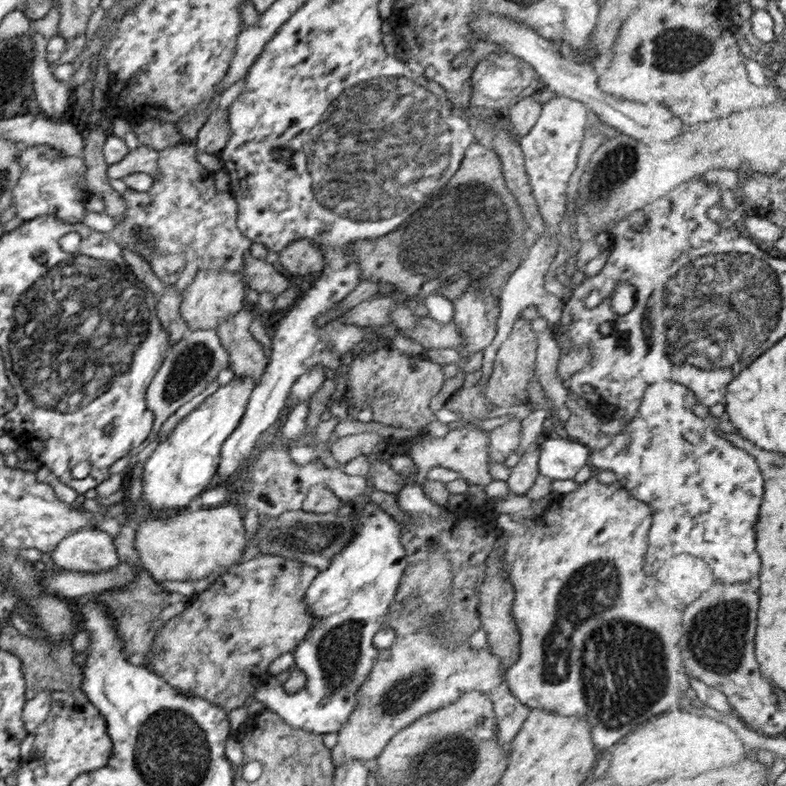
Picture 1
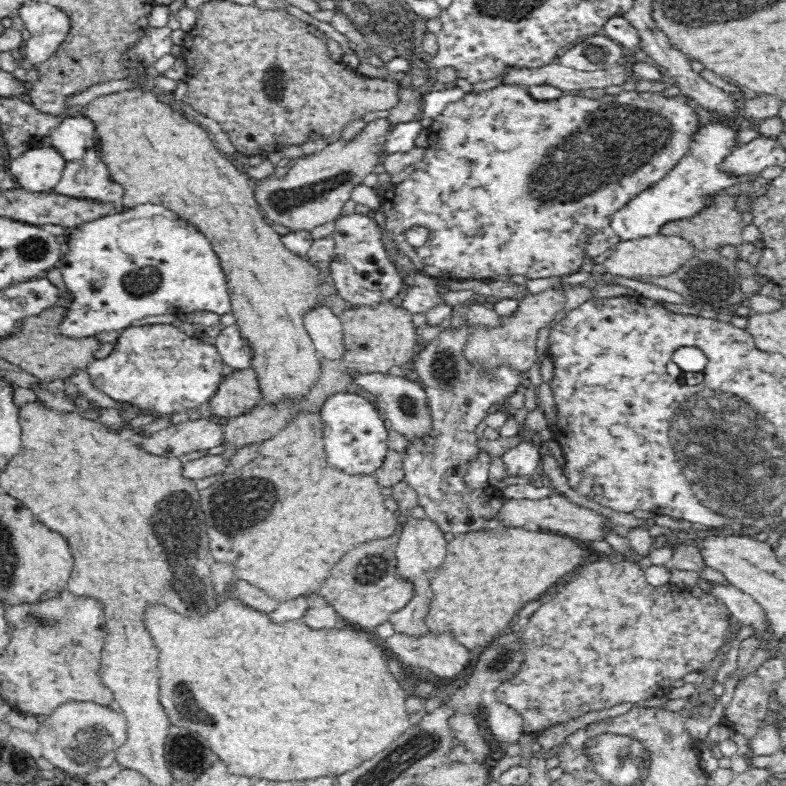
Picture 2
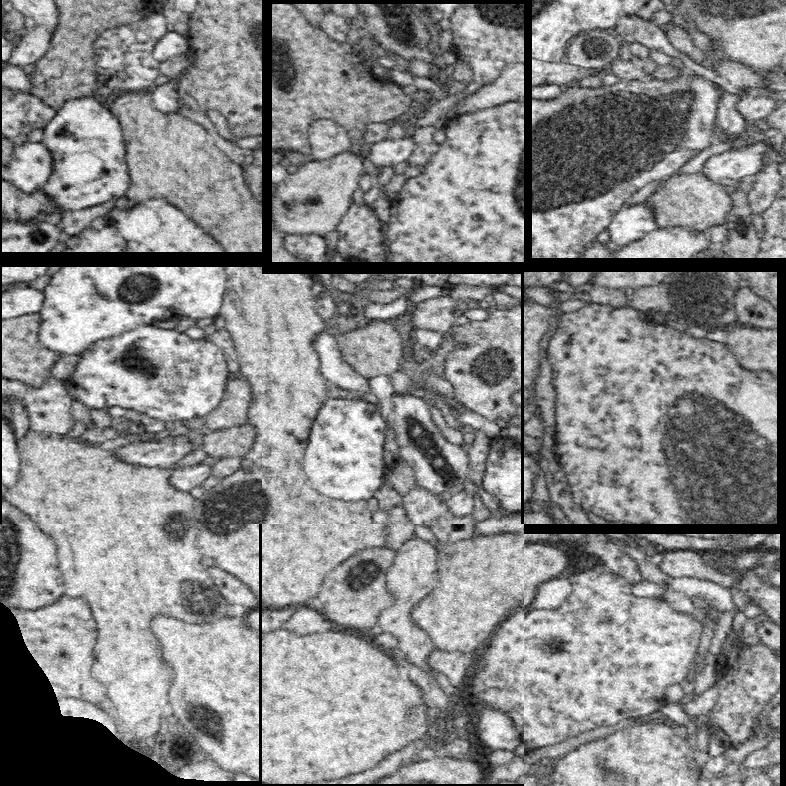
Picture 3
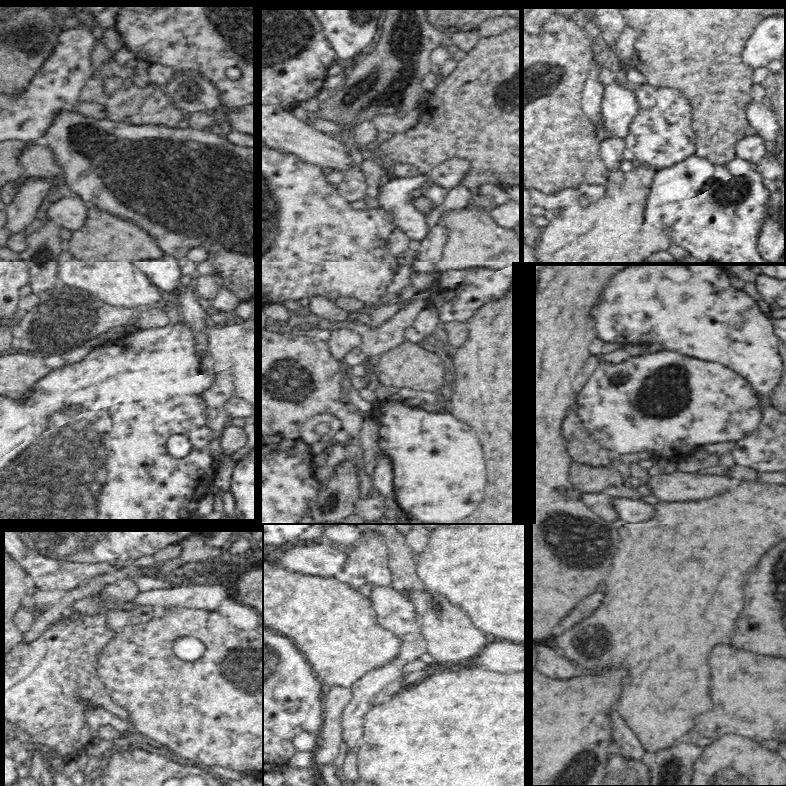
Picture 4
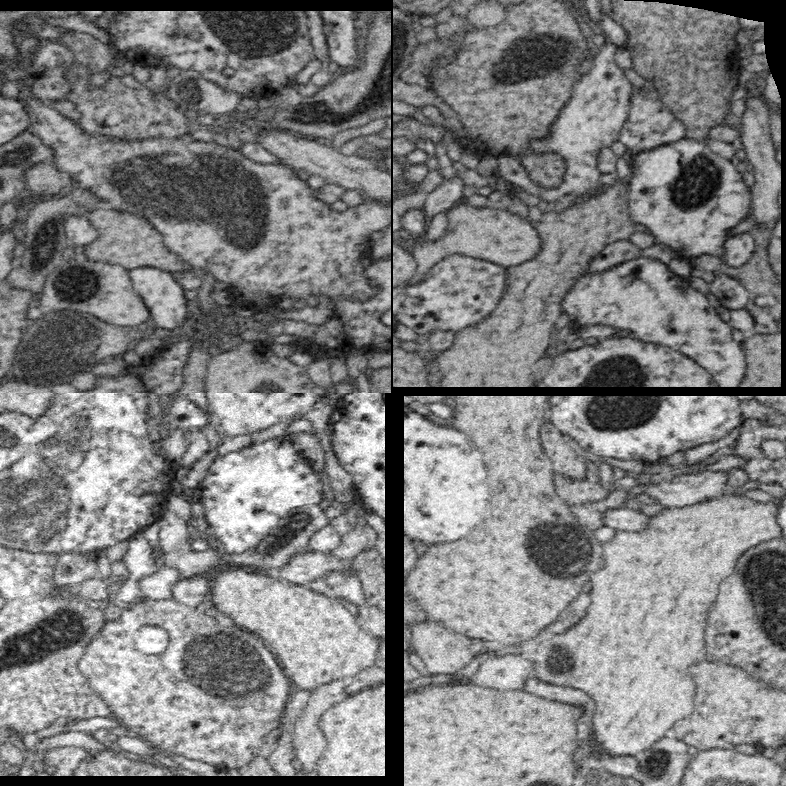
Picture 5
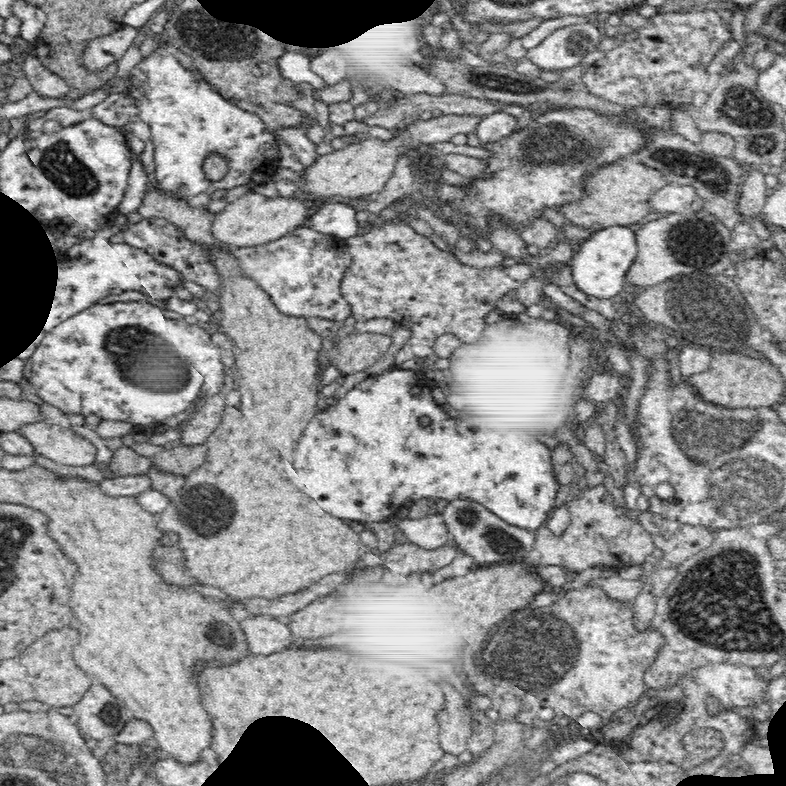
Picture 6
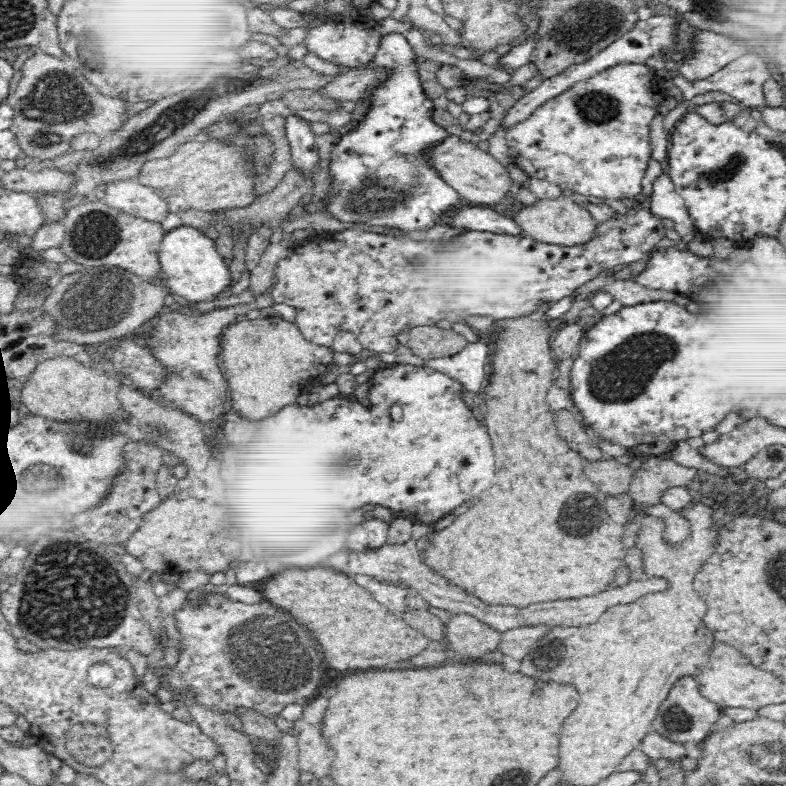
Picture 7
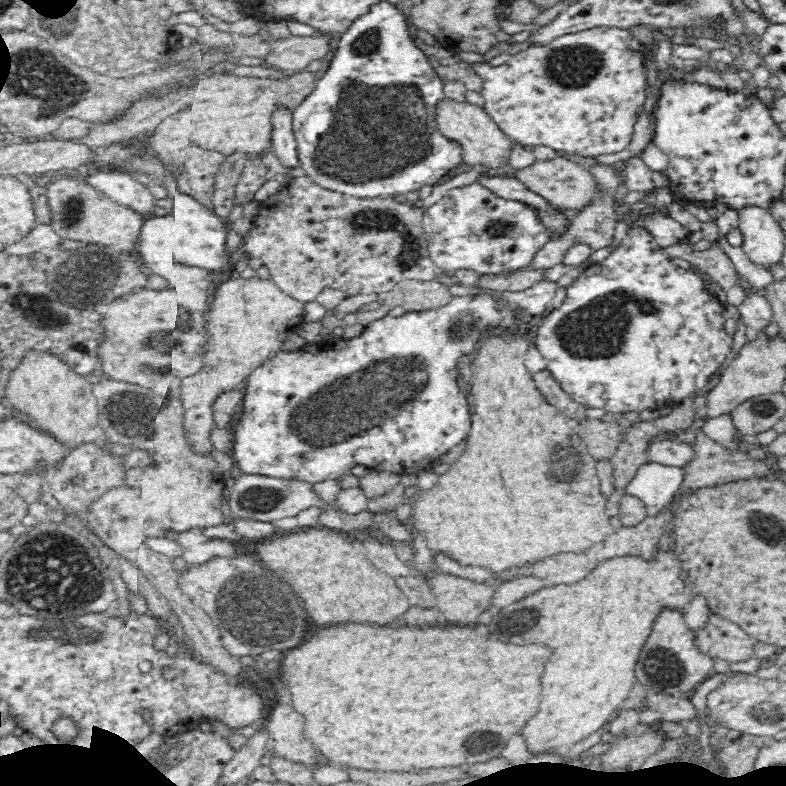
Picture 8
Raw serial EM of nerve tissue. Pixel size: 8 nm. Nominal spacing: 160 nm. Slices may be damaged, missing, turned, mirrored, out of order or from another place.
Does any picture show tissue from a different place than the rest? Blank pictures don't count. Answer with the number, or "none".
1

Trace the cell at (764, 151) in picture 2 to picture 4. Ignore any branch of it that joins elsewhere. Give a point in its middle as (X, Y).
(70, 213)

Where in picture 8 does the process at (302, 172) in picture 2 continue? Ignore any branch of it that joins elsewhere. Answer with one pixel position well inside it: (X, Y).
(570, 187)

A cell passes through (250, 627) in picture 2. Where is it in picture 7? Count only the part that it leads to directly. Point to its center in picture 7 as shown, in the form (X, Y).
(465, 739)

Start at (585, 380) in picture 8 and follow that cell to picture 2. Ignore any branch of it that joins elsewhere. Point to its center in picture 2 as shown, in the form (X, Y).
(159, 370)

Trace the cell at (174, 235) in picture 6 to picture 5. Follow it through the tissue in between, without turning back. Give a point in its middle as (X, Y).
(621, 252)

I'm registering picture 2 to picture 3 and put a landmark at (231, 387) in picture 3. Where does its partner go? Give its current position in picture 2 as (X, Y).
(230, 383)

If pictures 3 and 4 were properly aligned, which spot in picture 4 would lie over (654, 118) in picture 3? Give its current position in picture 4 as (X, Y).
(122, 162)

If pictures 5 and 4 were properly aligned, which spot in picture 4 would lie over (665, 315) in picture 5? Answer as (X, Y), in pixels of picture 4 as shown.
(711, 322)

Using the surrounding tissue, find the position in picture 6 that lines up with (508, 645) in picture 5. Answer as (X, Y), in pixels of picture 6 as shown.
(264, 602)

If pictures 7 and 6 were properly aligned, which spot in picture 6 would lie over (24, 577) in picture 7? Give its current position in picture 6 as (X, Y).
(768, 584)

